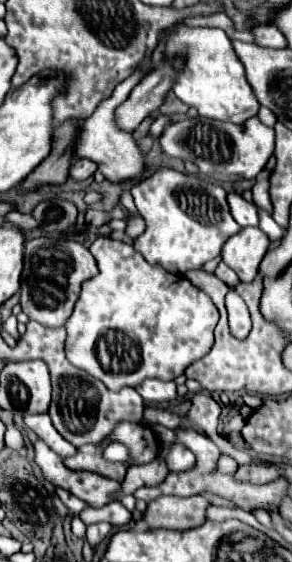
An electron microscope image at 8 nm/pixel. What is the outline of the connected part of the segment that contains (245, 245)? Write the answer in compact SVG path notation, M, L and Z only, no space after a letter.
M246 227L224 243L222 259L238 273L240 281L250 283L258 275L258 265L268 251L268 245L268 237L258 227Z

